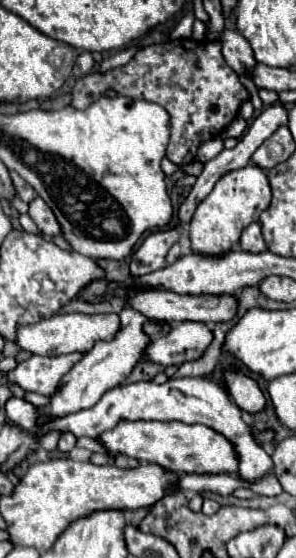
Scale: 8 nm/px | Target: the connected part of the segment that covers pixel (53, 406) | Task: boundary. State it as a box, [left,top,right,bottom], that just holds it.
[37,308,151,426]

